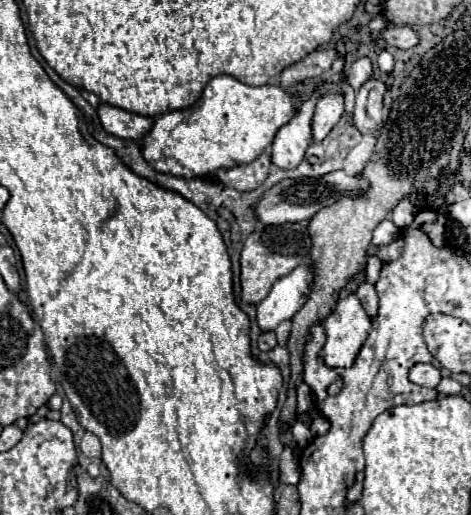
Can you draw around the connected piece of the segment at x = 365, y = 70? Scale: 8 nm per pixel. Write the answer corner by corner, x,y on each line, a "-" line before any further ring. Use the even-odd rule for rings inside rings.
359,57
345,73
349,85
357,91
367,79
371,79
373,75
373,65
371,65
371,59
369,57

